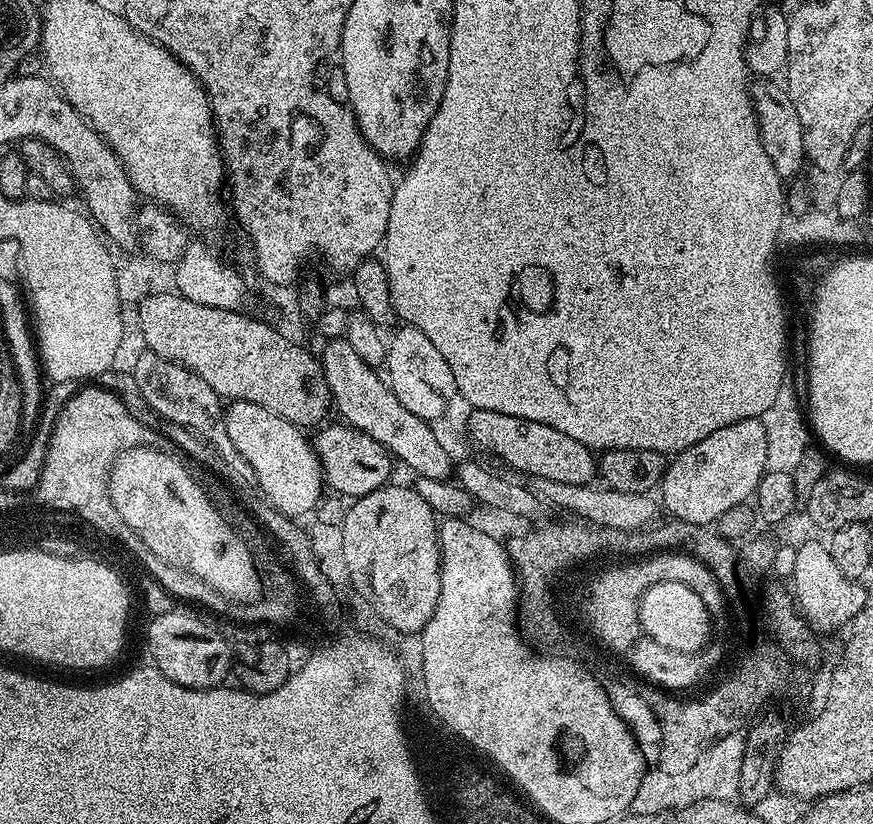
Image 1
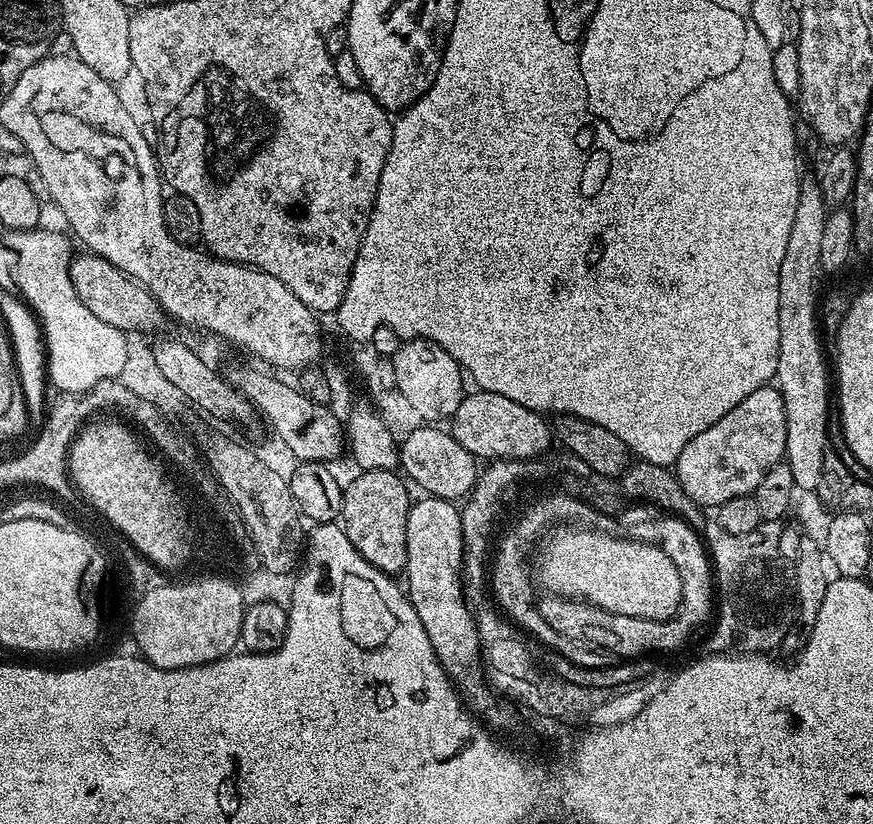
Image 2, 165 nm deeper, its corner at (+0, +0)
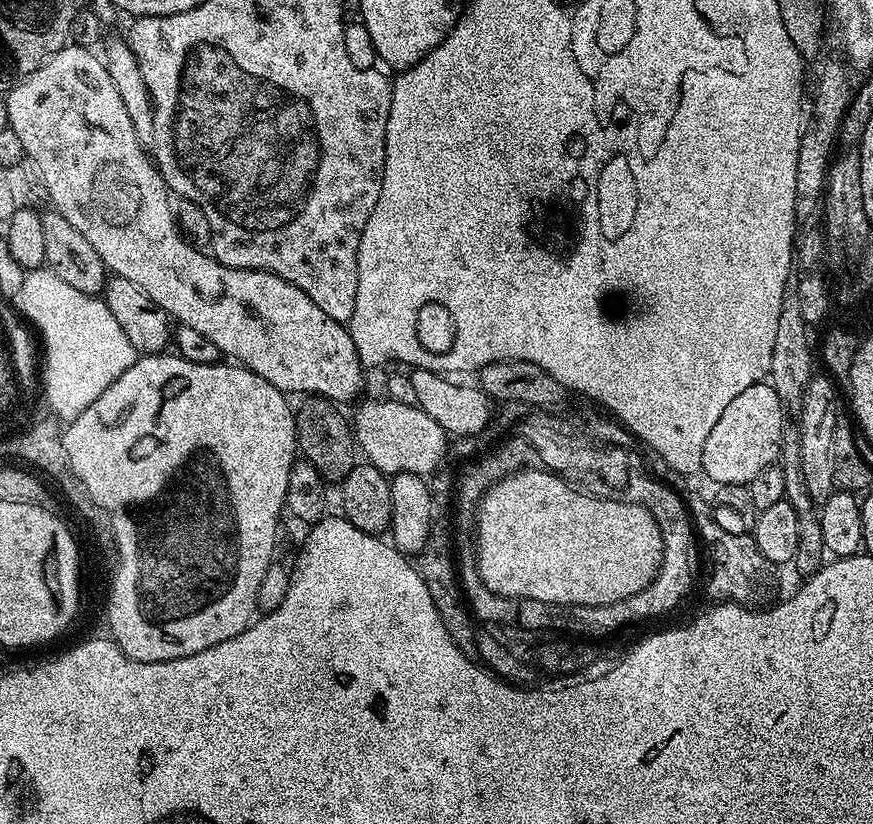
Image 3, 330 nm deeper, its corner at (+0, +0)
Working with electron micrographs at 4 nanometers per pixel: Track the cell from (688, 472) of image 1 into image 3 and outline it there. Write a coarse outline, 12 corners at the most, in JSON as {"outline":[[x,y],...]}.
{"outline":[[746,386],[702,450],[713,485],[749,484],[781,459],[786,407]]}

